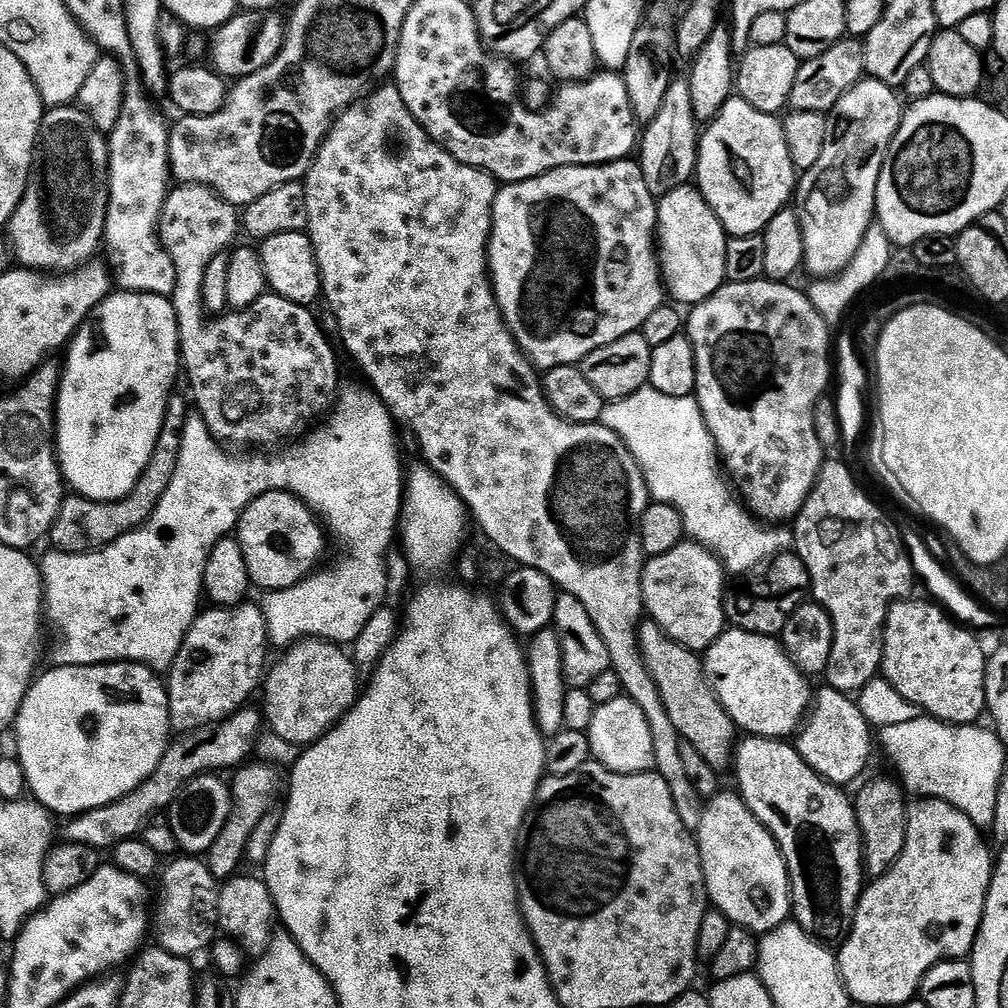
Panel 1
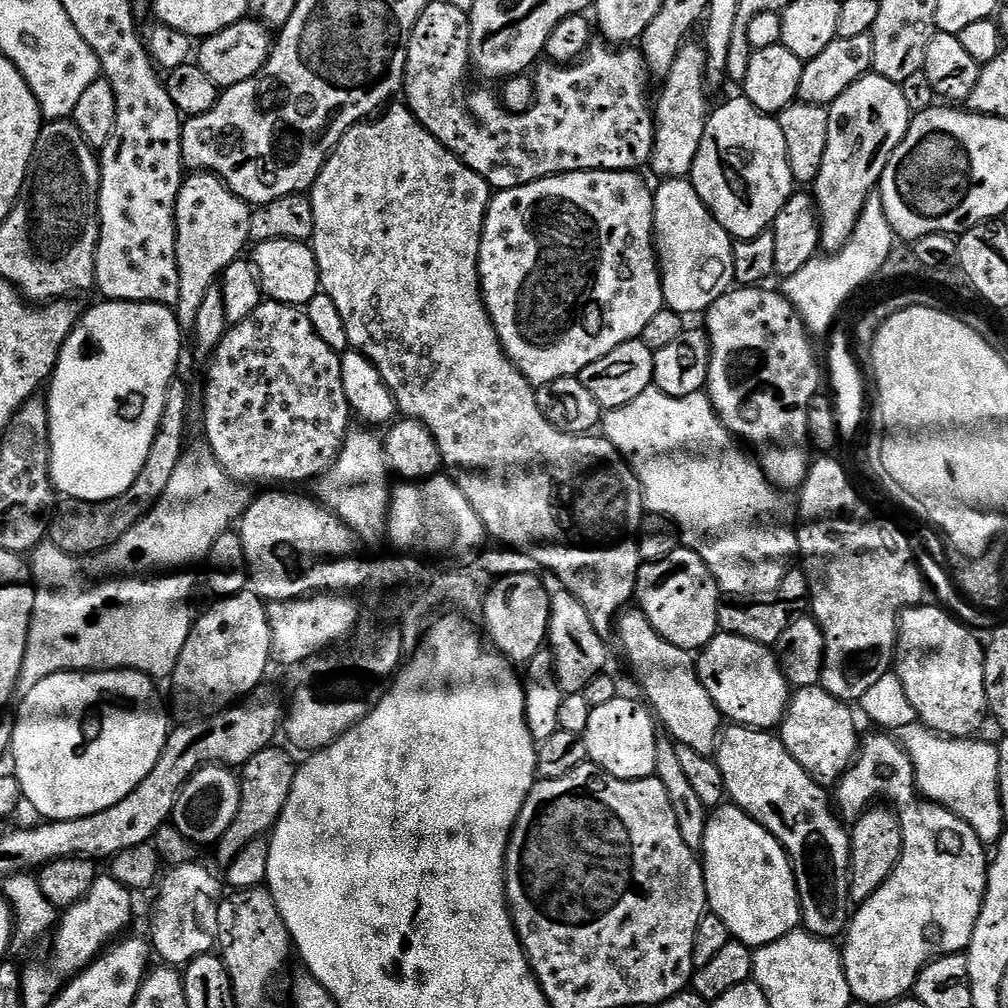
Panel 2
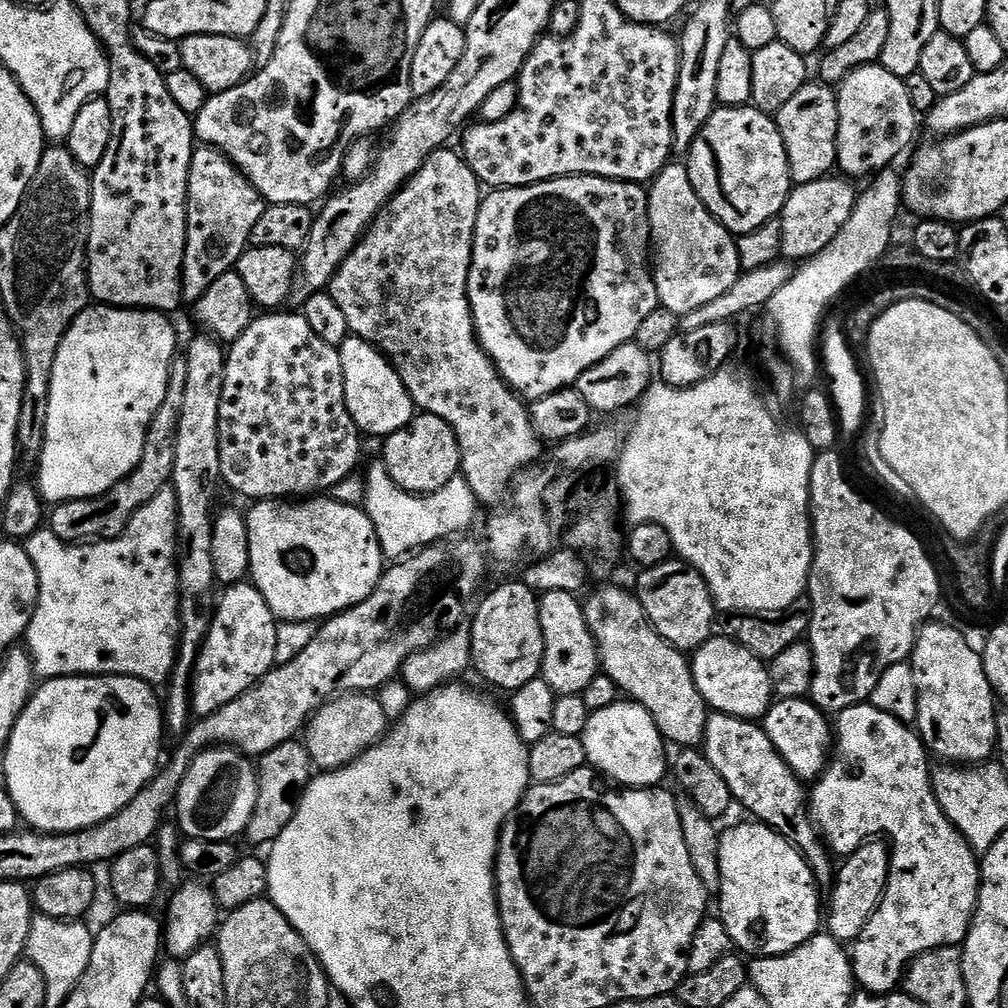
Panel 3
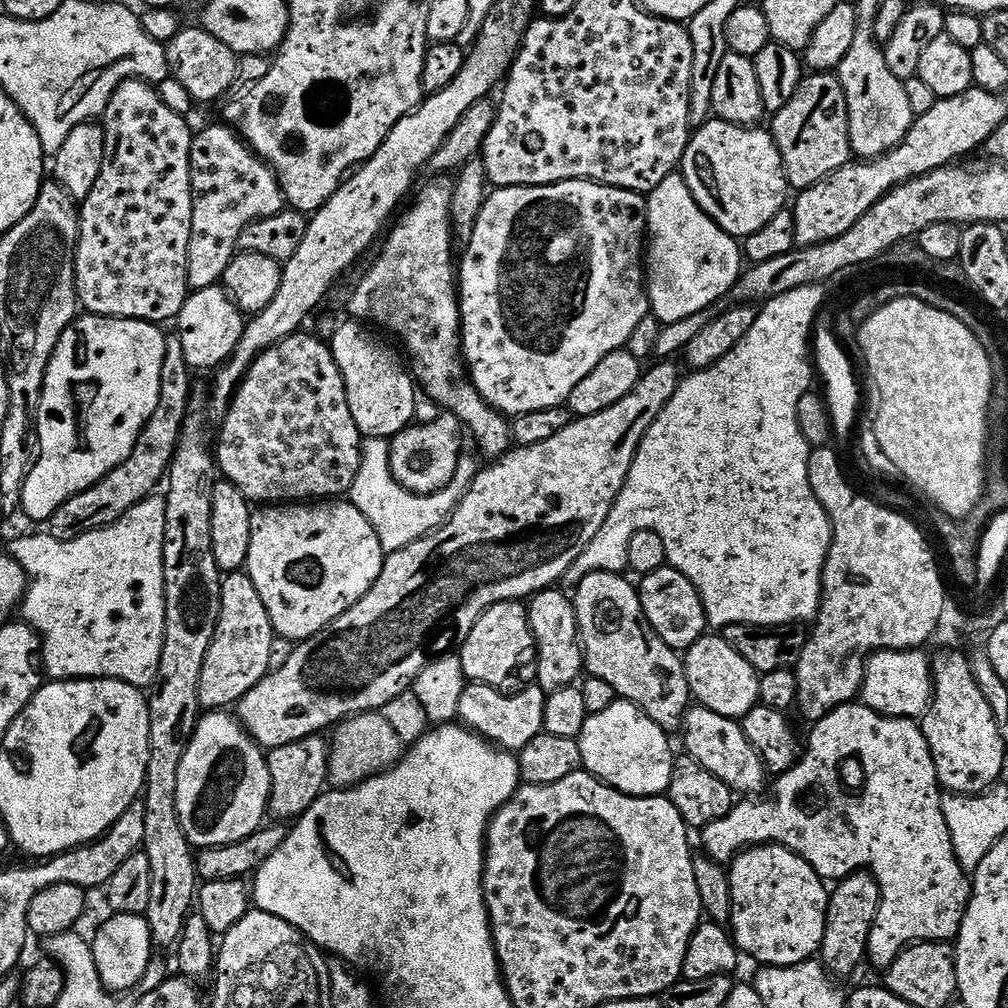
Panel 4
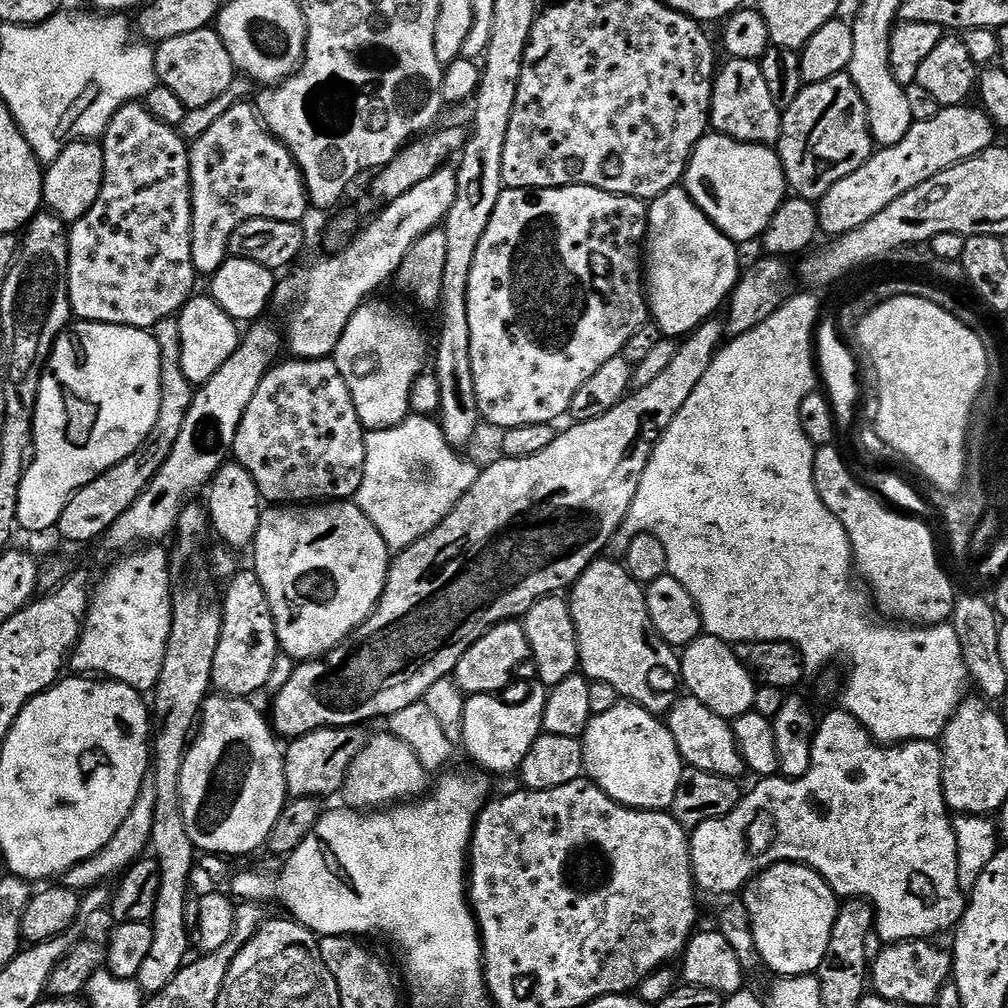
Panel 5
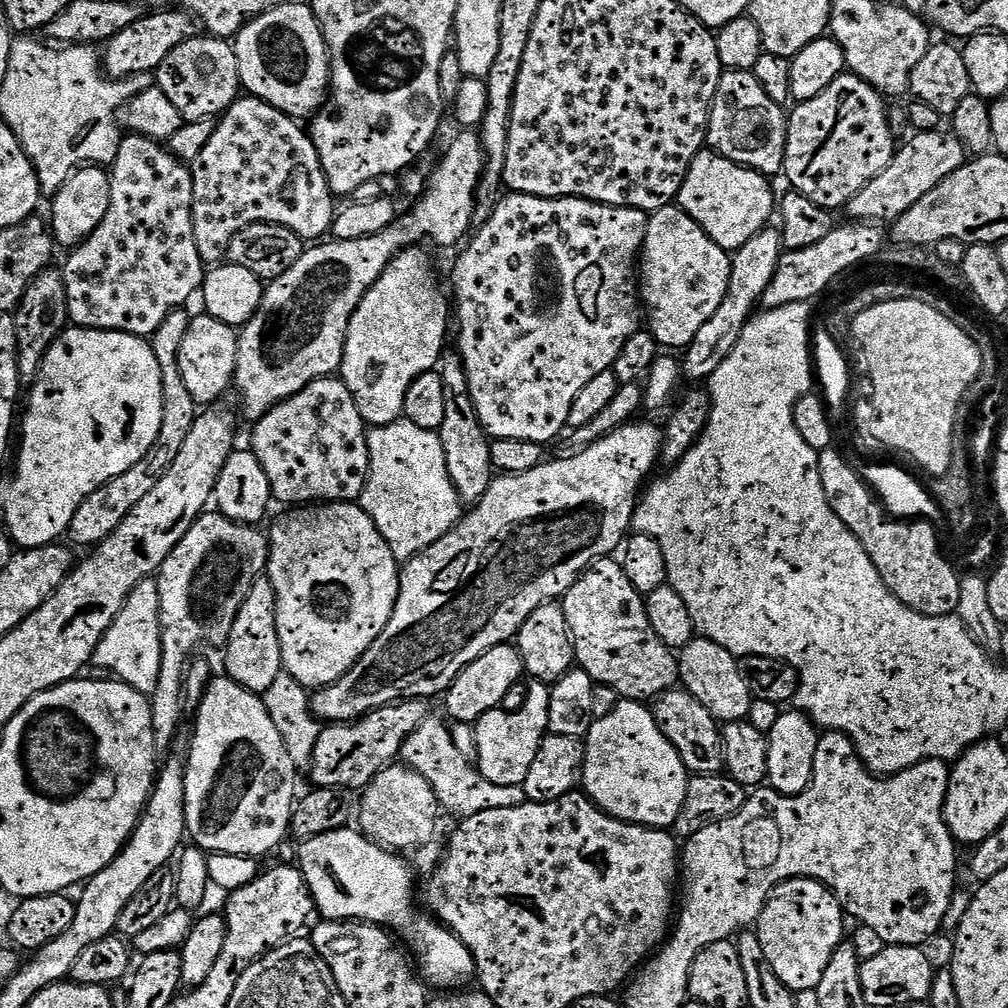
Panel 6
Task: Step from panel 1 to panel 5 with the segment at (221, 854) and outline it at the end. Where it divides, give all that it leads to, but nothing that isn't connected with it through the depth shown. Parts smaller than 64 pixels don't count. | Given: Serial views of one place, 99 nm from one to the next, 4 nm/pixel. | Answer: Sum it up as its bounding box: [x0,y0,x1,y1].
[283,726,370,798]

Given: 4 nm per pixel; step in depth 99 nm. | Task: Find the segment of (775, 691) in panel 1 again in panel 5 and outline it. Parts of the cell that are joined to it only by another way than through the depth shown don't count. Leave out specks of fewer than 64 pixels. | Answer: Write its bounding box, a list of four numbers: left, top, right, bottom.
[680,634,757,722]

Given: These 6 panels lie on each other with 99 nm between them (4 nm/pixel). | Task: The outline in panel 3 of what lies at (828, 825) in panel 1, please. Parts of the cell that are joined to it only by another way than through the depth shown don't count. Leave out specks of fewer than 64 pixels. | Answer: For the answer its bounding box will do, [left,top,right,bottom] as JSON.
[702,712,834,885]

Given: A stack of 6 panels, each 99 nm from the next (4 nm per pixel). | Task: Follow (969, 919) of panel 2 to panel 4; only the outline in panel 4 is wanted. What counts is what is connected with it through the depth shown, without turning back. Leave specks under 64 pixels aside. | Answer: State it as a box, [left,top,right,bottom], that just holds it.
[779,702,972,970]

